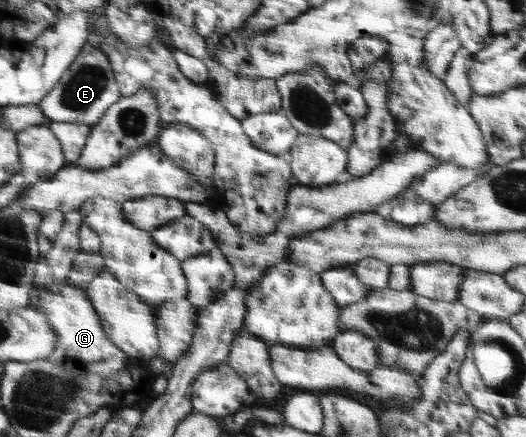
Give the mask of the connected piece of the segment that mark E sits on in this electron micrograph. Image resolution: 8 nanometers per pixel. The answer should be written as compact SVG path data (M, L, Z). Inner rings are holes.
M87 43L73 65L65 71L64 77L38 104L51 122L78 122L93 126L121 97L110 59L97 47Z

